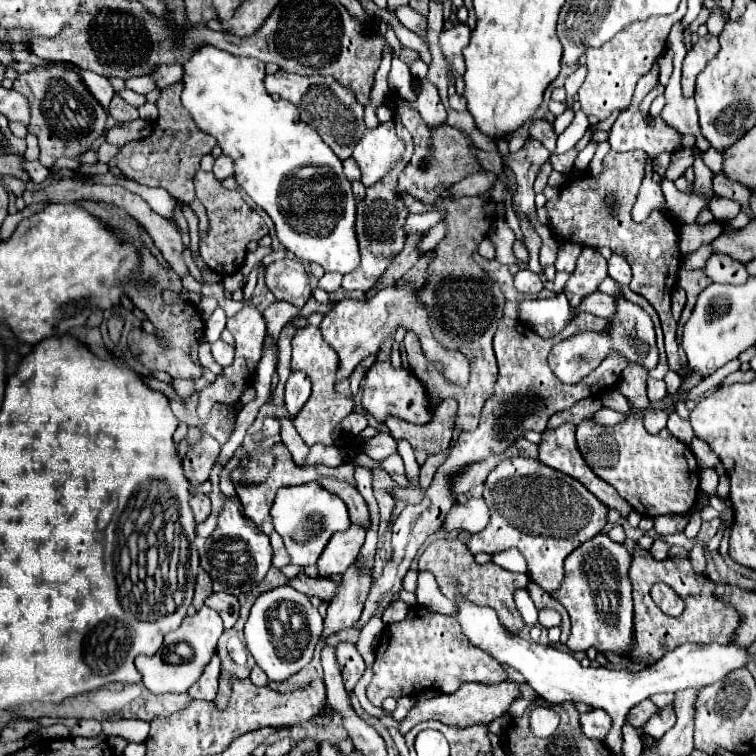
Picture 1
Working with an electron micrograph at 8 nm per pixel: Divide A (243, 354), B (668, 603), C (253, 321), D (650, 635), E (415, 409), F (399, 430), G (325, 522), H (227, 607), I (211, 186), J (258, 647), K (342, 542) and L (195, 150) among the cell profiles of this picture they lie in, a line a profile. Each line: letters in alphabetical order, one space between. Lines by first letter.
A C
B
D
E
F
G
H
I
J
K
L

